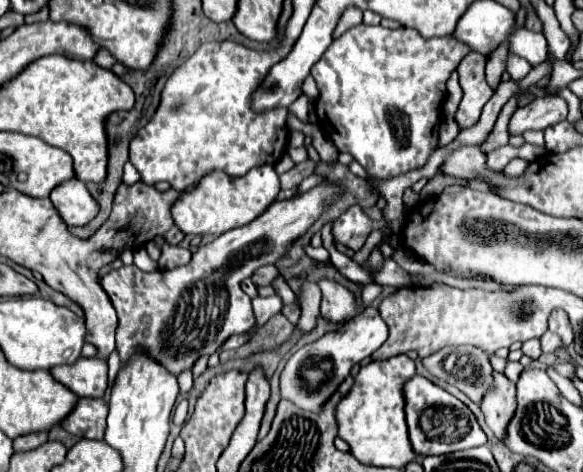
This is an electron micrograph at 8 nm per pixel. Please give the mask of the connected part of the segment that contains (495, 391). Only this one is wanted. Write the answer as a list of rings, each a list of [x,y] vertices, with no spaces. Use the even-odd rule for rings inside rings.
[[[493,372],[493,384],[491,392],[483,396],[481,400],[481,410],[485,414],[487,426],[493,430],[497,438],[503,438],[507,422],[511,420],[515,412],[515,382],[511,382],[505,374]]]

